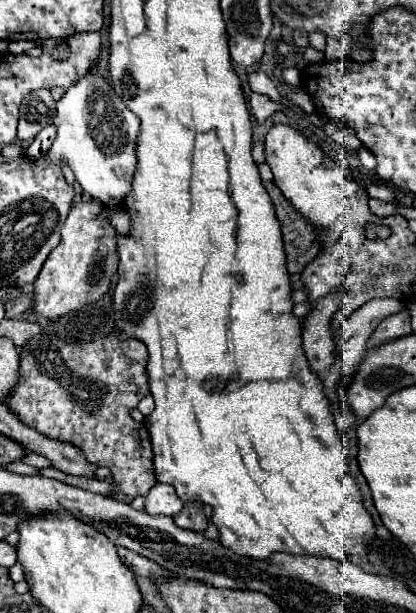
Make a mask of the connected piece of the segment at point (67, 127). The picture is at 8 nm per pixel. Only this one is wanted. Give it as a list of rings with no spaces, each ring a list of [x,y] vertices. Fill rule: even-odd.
[[[90,67],[86,71],[86,77],[66,89],[62,99],[56,103],[54,125],[58,127],[58,137],[48,153],[52,163],[66,161],[72,167],[82,189],[104,205],[122,205],[134,181],[140,121],[138,117],[134,117],[134,113],[130,113],[130,109],[126,109],[124,101],[114,93],[110,81],[106,81],[94,67]],[[96,95],[104,99],[102,111],[94,111]]]

